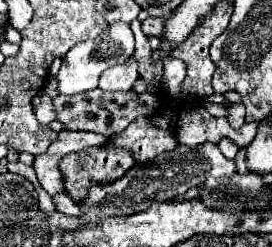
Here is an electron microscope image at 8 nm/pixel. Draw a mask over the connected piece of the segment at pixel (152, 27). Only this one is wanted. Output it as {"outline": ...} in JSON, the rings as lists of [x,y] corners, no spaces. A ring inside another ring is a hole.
{"outline":[[[162,16],[162,18],[146,18],[144,22],[142,22],[142,30],[144,30],[144,34],[146,36],[160,36],[162,34],[162,22],[166,20],[168,16]]]}

